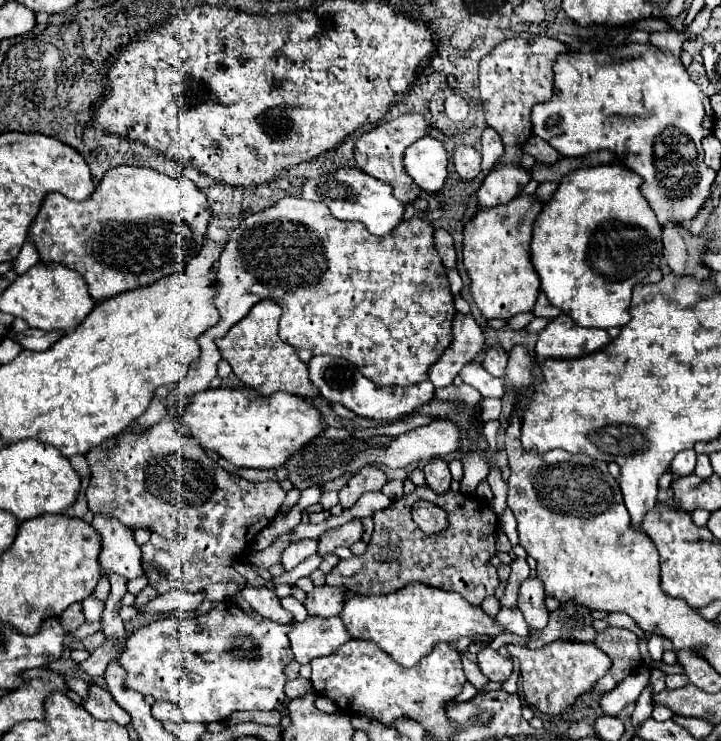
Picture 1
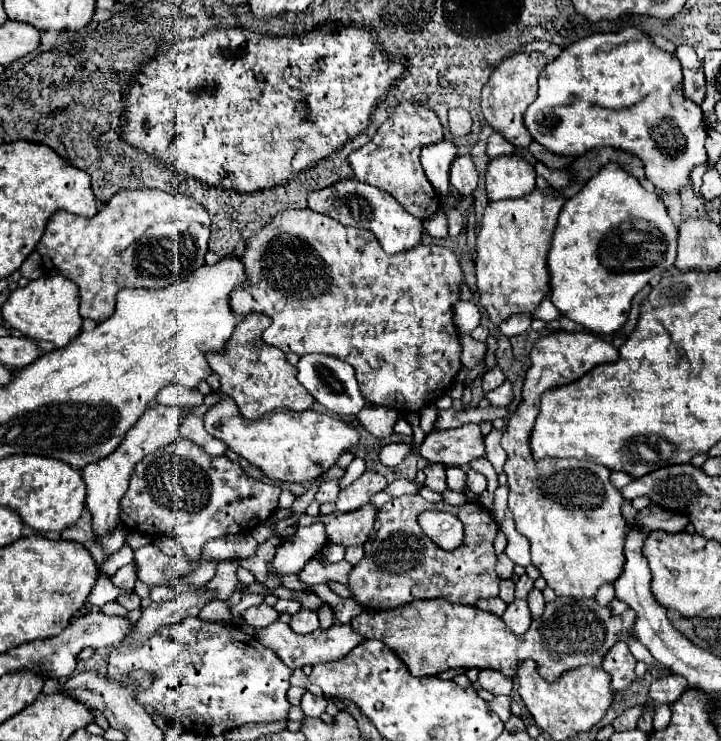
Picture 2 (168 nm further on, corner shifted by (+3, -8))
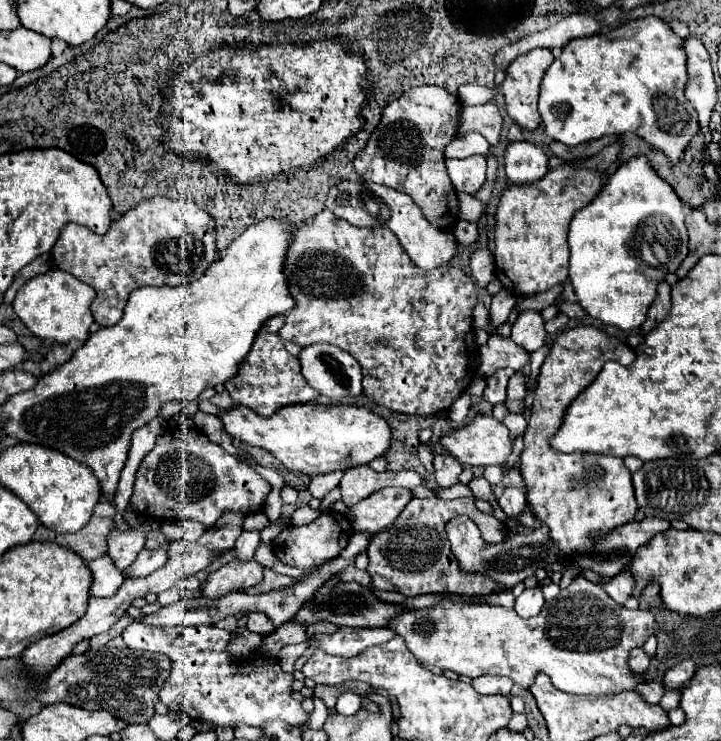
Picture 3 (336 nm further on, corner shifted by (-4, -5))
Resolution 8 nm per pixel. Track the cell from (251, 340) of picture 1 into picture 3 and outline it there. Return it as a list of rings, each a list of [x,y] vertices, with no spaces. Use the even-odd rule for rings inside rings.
[[[269,335],[269,369],[260,369],[256,365],[248,363],[246,357],[239,367],[239,371],[239,377],[227,381],[225,387],[227,387],[233,403],[245,405],[245,407],[253,409],[255,413],[259,413],[261,417],[269,417],[285,405],[309,403],[319,397],[319,393],[315,389],[311,389],[307,385],[307,381],[303,379],[301,365],[297,361],[297,357],[287,353],[287,349],[283,347],[281,341],[273,343],[271,335]]]

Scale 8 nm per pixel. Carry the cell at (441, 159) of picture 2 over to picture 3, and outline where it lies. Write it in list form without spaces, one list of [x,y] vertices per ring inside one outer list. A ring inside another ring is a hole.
[[[465,133],[457,135],[445,149],[445,157],[469,157],[469,155],[487,155],[489,153],[489,143],[481,133]]]

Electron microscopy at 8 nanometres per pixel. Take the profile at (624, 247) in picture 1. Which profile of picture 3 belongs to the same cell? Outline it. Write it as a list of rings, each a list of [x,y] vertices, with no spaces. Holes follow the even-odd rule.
[[[633,157],[623,163],[603,185],[597,199],[575,213],[569,227],[571,265],[569,279],[579,299],[579,305],[605,325],[615,325],[623,331],[637,329],[645,323],[651,303],[657,297],[657,285],[667,273],[675,273],[687,257],[687,227],[683,203],[673,187],[659,179],[647,157]]]

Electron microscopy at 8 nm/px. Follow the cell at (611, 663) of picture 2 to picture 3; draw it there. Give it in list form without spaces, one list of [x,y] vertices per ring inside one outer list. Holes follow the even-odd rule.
[[[635,647],[635,649],[631,651],[629,663],[631,663],[631,667],[633,667],[635,673],[645,673],[647,667],[649,667],[649,663],[651,663],[651,659],[653,659],[653,657],[647,655],[643,647]]]

